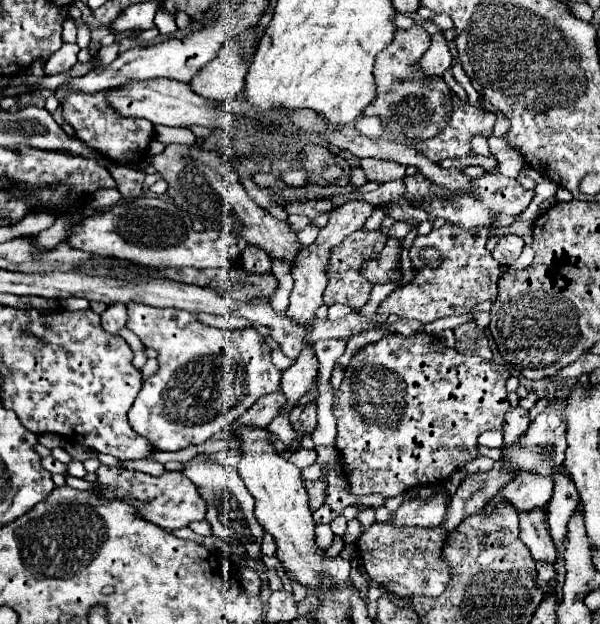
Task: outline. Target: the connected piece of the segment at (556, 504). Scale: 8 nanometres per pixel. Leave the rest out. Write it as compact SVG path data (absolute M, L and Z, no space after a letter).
M560 466L556 474L552 474L554 494L548 502L548 528L550 528L552 540L556 542L556 548L564 542L566 524L580 504L580 498L576 498L576 486L572 486L572 478L568 478L568 472L562 472L562 470L564 466Z

